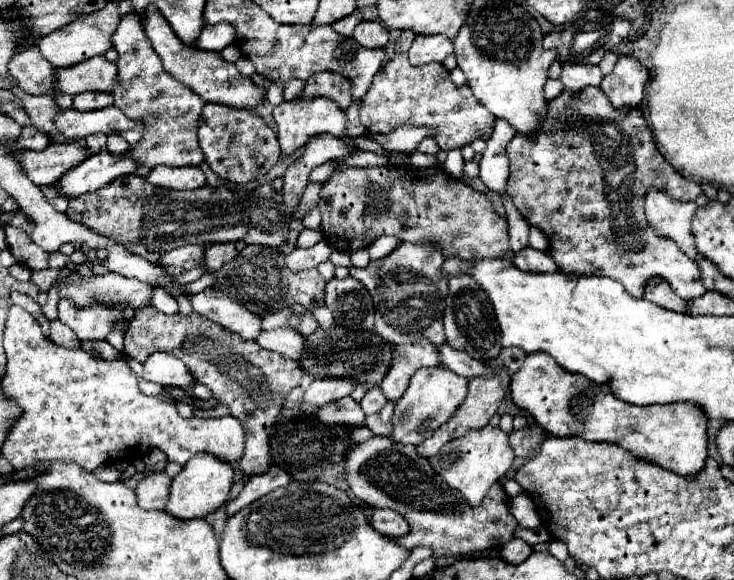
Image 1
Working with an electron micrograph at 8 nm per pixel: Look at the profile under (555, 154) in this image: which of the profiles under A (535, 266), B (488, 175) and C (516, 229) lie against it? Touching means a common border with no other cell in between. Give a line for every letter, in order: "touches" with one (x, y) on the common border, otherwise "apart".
A: touches (553, 259)
B: touches (508, 162)
C: touches (517, 208)

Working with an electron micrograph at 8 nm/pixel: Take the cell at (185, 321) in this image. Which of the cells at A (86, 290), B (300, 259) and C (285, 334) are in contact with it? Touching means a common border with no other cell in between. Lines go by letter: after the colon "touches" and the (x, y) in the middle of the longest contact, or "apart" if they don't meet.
A: touches (143, 307)
B: apart
C: touches (274, 350)

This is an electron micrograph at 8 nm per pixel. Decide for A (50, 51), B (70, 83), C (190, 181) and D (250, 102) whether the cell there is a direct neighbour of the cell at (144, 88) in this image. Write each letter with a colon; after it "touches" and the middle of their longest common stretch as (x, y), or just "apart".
A: touches (113, 32)
B: touches (116, 76)
C: touches (175, 166)
D: touches (163, 65)

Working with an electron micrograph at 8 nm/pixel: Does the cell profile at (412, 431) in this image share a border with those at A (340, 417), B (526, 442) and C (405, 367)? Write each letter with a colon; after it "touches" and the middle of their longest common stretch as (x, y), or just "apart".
A: apart
B: apart
C: touches (413, 375)

